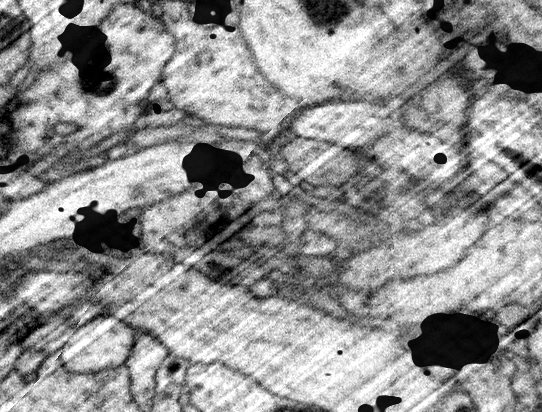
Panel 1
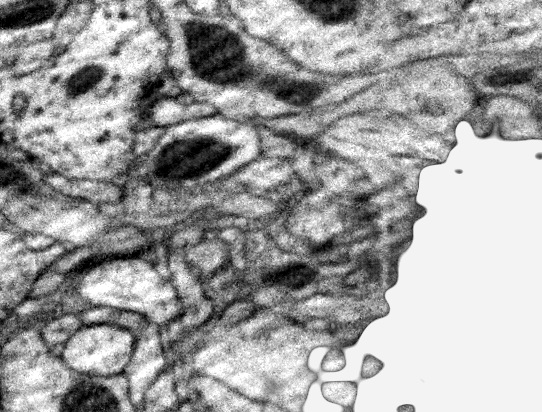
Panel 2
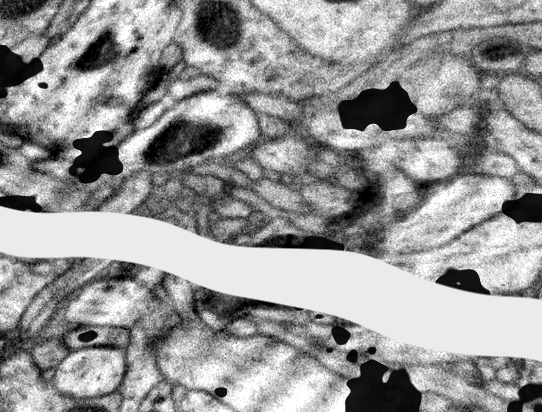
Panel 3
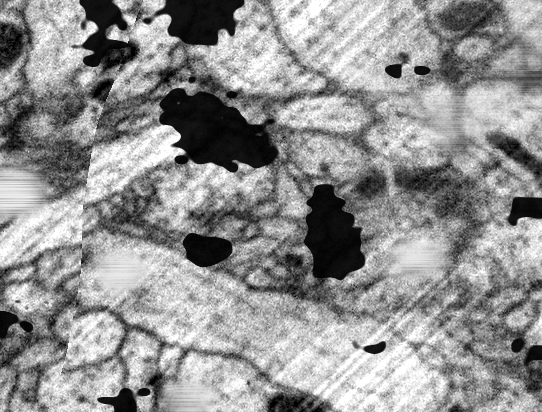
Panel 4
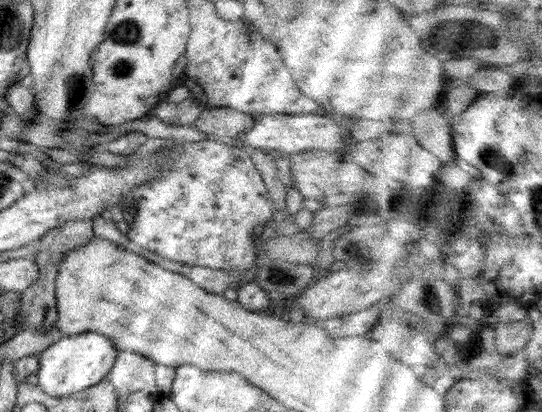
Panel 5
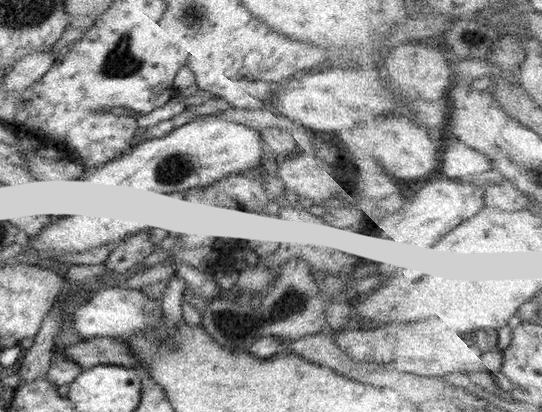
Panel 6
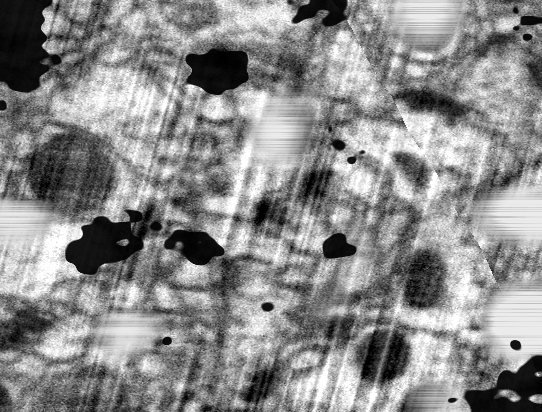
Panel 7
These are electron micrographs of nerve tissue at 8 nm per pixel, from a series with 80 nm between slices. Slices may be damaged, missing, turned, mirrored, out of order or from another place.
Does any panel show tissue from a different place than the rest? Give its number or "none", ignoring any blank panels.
7

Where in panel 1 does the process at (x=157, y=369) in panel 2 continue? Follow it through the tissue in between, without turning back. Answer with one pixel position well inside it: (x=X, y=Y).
(x=147, y=355)

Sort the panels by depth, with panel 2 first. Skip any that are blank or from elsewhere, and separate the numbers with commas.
2, 3, 6, 1, 4, 5

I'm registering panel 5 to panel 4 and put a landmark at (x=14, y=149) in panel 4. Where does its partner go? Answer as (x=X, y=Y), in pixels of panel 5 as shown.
(x=20, y=128)

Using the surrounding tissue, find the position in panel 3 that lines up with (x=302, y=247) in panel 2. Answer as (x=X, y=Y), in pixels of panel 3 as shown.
(x=307, y=224)

